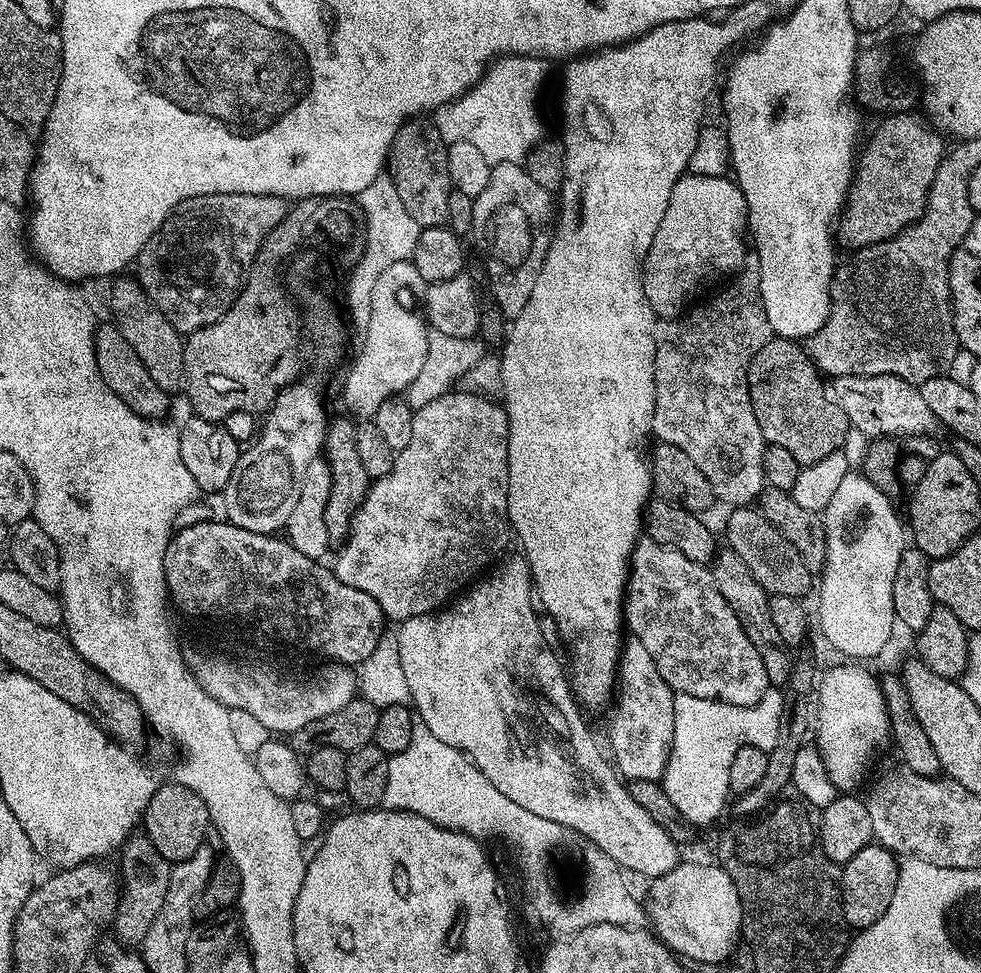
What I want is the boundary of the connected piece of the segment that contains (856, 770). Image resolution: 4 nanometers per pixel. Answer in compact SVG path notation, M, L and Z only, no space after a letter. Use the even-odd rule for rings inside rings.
M844 662L840 666L827 669L821 675L817 685L818 706L815 705L814 708L814 734L815 736L817 734L815 743L822 755L830 780L840 792L856 790L855 787L863 780L866 768L871 764L874 754L891 737L884 695L875 675L872 676L864 668L867 667L852 662Z

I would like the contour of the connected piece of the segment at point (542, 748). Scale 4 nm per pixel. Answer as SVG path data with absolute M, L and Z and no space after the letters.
M522 554L507 556L505 555L483 579L471 585L472 593L469 596L461 595L455 602L449 603L435 612L411 616L399 625L396 641L399 645L399 657L406 685L409 687L411 707L419 720L426 722L426 726L430 730L430 734L434 734L434 738L439 738L440 741L446 742L446 746L454 746L454 750L464 753L474 766L478 766L478 770L482 770L482 774L486 774L486 778L490 778L490 783L502 795L512 799L518 806L523 806L542 818L550 818L550 822L558 822L569 833L577 832L578 835L585 836L591 847L600 848L606 854L610 854L610 858L614 858L614 862L618 862L621 868L629 873L637 872L640 876L648 876L647 878L665 876L667 872L674 870L676 865L681 863L681 845L677 844L666 828L658 826L658 822L654 822L654 818L650 818L650 814L646 814L646 810L642 810L642 806L638 806L638 802L634 802L634 798L628 793L628 784L610 763L609 757L605 753L605 757L600 753L600 748L596 745L596 740L592 737L592 732L588 729L583 714L580 713L582 708L572 691L565 665L564 668L560 665L559 658L552 653L552 648L548 645L543 630L540 629L540 620L536 617L538 608L534 603L532 571L528 569L528 559Z

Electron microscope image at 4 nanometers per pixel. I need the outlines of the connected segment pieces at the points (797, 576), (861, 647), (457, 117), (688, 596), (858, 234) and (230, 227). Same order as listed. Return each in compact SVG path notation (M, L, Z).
M736 506L731 509L728 516L728 525L724 532L728 535L727 547L746 566L750 566L750 574L769 594L773 596L794 596L804 598L808 587L813 587L814 573L802 562L802 554L775 528L767 518L752 506Z
M850 470L846 474L846 478L842 478L842 483L838 486L838 491L834 493L834 498L830 498L830 502L824 507L822 519L824 522L824 529L826 530L826 562L824 563L823 572L818 576L818 588L820 584L820 605L817 606L816 612L814 608L814 616L820 619L820 628L818 628L819 635L824 636L829 640L830 646L836 647L844 658L851 658L856 662L868 662L871 658L879 657L882 646L885 645L886 640L890 637L892 629L897 627L897 618L894 614L894 578L898 574L898 558L902 558L906 547L906 528L902 523L902 516L896 513L896 508L893 501L886 495L882 494L882 490L878 490L878 486L874 486L874 482L870 482L859 471Z
M502 56L485 71L471 92L463 92L435 113L434 123L445 144L459 140L470 142L491 166L497 164L520 164L524 157L545 139L544 120L540 117L540 87L548 80L549 61L543 56Z
M647 538L636 541L636 549L630 557L628 587L624 593L624 619L626 628L646 651L654 658L654 666L658 666L658 674L670 687L673 693L690 694L694 698L721 700L734 706L750 706L756 704L769 690L766 678L766 666L762 666L762 658L746 638L746 630L742 630L742 622L730 610L726 598L718 594L718 586L712 577L711 567L686 558L686 554L678 554L670 546L662 546Z
M915 111L894 112L883 117L876 133L863 145L858 156L858 165L852 178L852 187L838 217L838 240L851 250L859 250L866 244L877 244L889 240L915 224L924 212L934 182L938 166L946 155L945 137L923 115L915 116Z
M206 194L182 202L162 222L162 226L142 246L134 261L135 279L146 290L146 294L159 303L162 314L181 333L191 334L197 328L205 328L218 322L229 306L236 301L246 280L244 264L255 261L264 237L282 218L286 218L289 201L282 196L266 194Z

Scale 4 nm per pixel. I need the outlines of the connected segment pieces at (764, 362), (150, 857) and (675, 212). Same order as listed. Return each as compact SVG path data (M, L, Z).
M773 338L754 354L748 367L748 393L765 441L790 450L800 466L818 462L845 447L844 439L850 433L846 414L828 399L820 369L797 341Z
M143 834L129 836L119 856L120 868L124 871L124 880L122 876L122 895L114 921L117 936L115 939L124 946L140 946L143 945L146 934L150 934L150 926L154 926L154 918L158 918L158 910L162 910L162 902L166 902L166 886L170 886L172 865L166 858L162 858L162 854L158 854L158 850L154 850L154 842L150 842Z
M681 176L644 259L644 289L653 314L660 320L675 320L707 284L739 273L746 259L747 232L748 208L723 177Z

